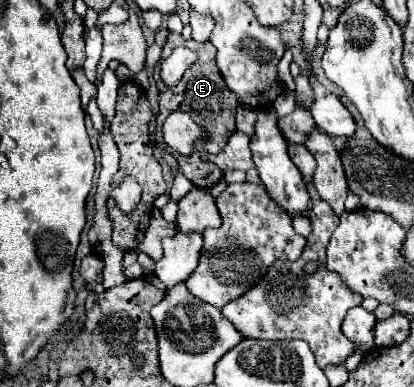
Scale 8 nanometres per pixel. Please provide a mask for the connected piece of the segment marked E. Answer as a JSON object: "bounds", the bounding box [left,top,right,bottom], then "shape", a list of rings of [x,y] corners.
{"bounds":[154,32,238,154],"shape":[[[170,32],[168,36],[168,42],[162,50],[162,60],[166,60],[174,48],[178,46],[188,46],[192,50],[198,52],[198,60],[192,64],[192,68],[186,70],[186,74],[182,76],[182,80],[176,84],[176,86],[166,86],[160,78],[160,62],[154,66],[154,78],[158,82],[158,88],[160,88],[160,114],[158,114],[158,136],[156,136],[156,142],[166,148],[164,140],[162,140],[162,134],[160,134],[160,128],[162,128],[162,122],[166,120],[166,116],[174,110],[184,110],[192,116],[192,120],[196,124],[200,124],[204,130],[208,130],[210,134],[210,142],[208,142],[208,152],[210,154],[218,154],[228,138],[236,132],[236,106],[238,106],[238,96],[226,86],[224,82],[224,76],[220,74],[218,66],[216,66],[216,48],[210,44],[210,42],[204,42],[204,44],[196,44],[196,42],[186,42],[182,38],[182,34],[176,34],[176,32]]]}

